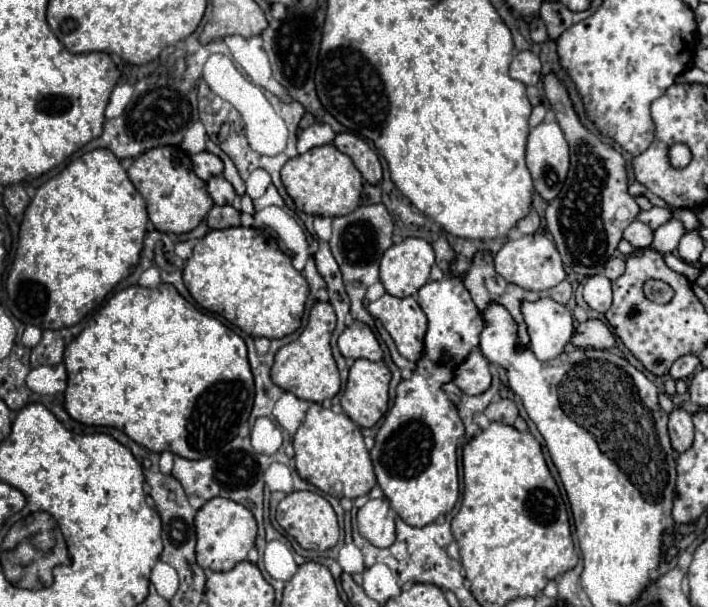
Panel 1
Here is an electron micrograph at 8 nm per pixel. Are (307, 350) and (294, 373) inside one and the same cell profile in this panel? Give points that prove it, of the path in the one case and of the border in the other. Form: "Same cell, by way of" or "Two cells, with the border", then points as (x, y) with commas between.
Same cell, by way of (293, 359)

